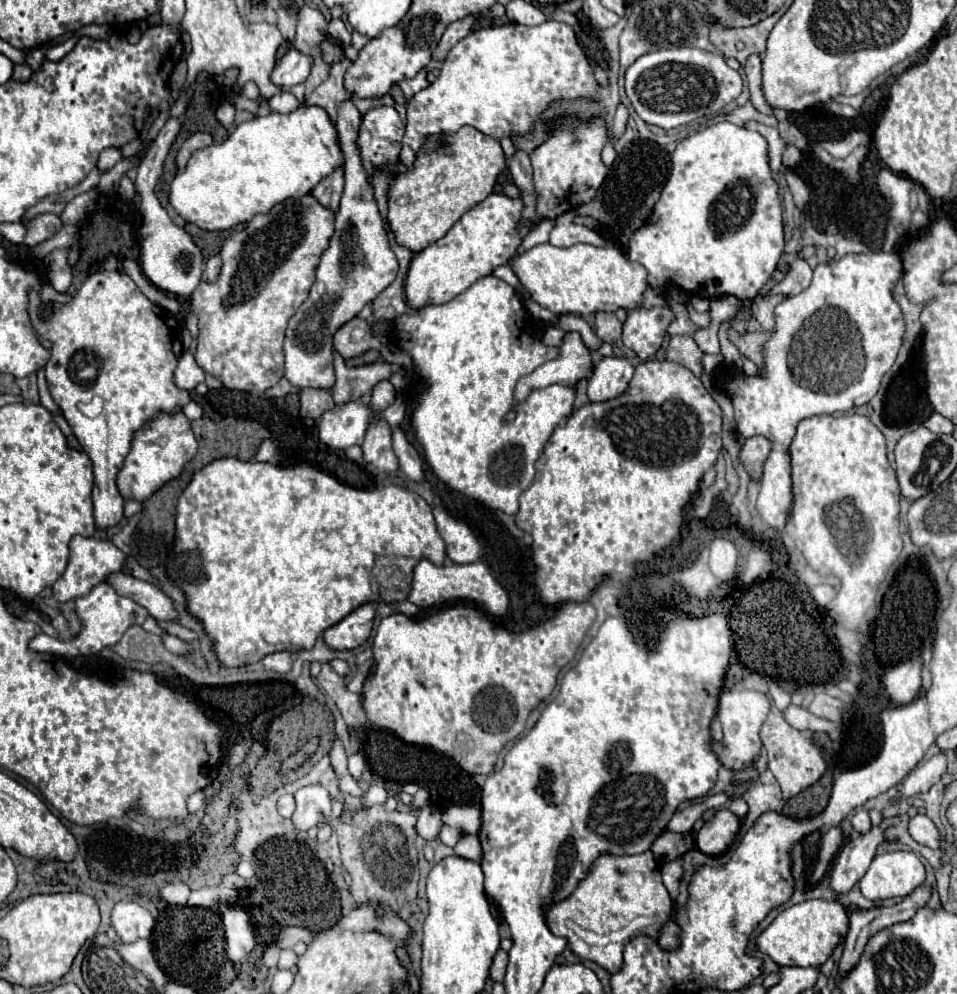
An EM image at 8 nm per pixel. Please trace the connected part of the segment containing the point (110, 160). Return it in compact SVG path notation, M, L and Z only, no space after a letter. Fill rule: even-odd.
M107 147L107 149L101 151L97 167L99 167L99 171L107 171L107 169L111 169L119 159L121 159L121 151L119 151L117 147Z

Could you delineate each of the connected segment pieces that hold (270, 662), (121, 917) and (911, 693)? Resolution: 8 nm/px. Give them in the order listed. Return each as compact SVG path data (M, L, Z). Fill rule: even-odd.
M279 651L279 653L271 653L263 659L263 665L267 671L275 671L275 673L289 673L291 671L291 655L287 651Z
M121 901L115 905L115 909L111 913L111 925L113 925L117 937L121 939L121 943L133 943L141 937L151 935L155 919L145 907L137 905L137 903Z
M911 659L911 661L888 667L882 683L891 703L895 705L911 703L921 689L921 663Z

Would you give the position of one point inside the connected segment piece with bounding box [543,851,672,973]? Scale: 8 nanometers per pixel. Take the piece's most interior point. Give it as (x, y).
(618, 888)

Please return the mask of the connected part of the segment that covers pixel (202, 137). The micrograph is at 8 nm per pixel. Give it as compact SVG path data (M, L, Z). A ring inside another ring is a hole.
M195 133L195 135L191 135L191 137L189 137L181 147L179 147L179 153L177 153L177 157L175 157L177 169L183 171L183 167L187 165L187 159L191 157L191 153L197 151L197 149L209 147L211 143L213 143L213 139L211 139L209 133Z

